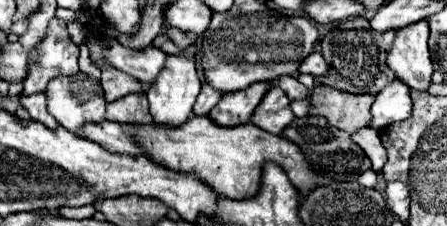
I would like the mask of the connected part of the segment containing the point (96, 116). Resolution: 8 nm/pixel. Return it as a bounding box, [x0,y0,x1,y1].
[46,73,106,135]

